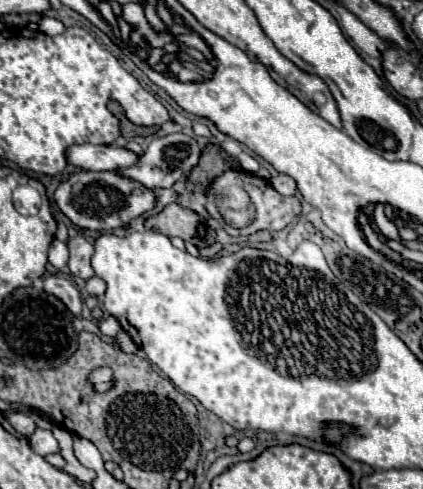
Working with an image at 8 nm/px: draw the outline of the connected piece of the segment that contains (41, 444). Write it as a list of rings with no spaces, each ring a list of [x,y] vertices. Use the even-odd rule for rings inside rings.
[[[36,430],[28,440],[37,454],[45,455],[48,450],[58,450],[58,442],[50,430]]]

